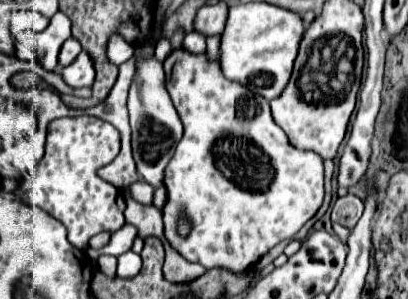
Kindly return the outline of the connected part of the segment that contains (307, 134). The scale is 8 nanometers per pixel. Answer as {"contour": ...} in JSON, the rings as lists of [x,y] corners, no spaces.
{"contour":[[[301,60],[301,64],[297,62],[297,68],[291,76],[289,86],[285,88],[285,92],[277,98],[271,100],[271,112],[273,118],[277,120],[277,124],[285,130],[285,134],[289,136],[289,142],[297,148],[307,148],[313,150],[317,154],[321,154],[323,158],[335,158],[337,150],[347,134],[347,126],[349,126],[349,118],[355,110],[355,100],[357,100],[357,88],[353,88],[345,100],[337,102],[337,104],[325,104],[325,102],[305,102],[299,88],[297,88],[297,80],[301,74],[301,66],[305,60]]]}

